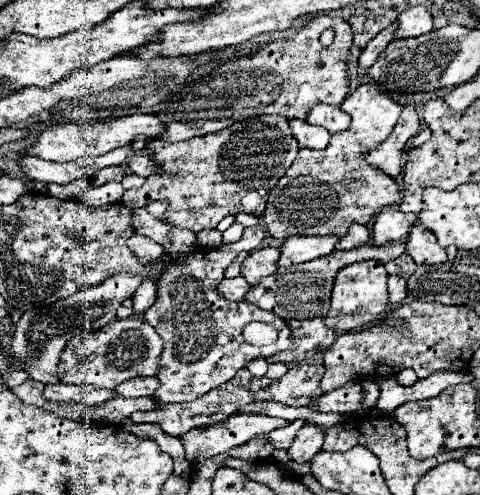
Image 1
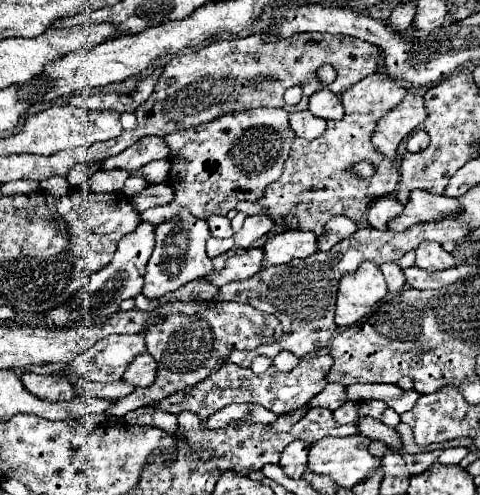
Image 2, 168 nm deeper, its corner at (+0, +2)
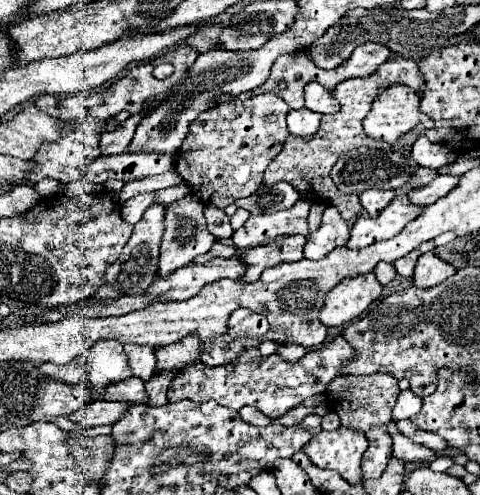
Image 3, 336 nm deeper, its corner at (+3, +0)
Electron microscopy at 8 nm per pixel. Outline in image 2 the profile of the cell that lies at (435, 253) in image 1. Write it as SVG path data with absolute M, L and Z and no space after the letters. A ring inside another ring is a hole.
M421 243L417 249L417 261L415 265L427 271L441 271L455 265L455 259L451 253L447 253L439 243Z

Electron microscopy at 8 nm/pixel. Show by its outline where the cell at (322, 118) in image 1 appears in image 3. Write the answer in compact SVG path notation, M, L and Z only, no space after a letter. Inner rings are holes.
M308 83L304 89L306 107L318 113L338 113L338 101L328 89L322 89L320 83Z

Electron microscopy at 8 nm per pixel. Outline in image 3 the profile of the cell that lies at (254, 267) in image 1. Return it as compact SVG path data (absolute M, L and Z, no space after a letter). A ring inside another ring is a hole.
M238 257L230 259L210 259L208 263L190 263L172 271L168 277L158 277L146 289L148 295L156 297L154 301L186 301L198 291L218 279L238 279L246 265Z

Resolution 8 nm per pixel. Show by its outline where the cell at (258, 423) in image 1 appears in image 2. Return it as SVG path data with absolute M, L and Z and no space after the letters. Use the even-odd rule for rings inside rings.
M329 383L319 395L315 395L309 403L307 409L315 409L315 407L325 407L325 409L339 409L343 403L347 401L347 389L343 385L337 383Z

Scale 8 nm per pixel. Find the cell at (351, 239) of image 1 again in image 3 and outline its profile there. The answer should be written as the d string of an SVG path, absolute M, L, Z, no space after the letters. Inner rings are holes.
M330 205L324 211L320 229L310 233L308 243L304 247L304 257L312 259L312 261L318 261L318 259L326 257L332 249L344 245L348 241L348 235L350 235L348 223L340 217L338 209Z

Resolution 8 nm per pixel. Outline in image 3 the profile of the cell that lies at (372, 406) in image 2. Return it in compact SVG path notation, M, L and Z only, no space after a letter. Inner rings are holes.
M346 375L332 379L326 387L328 405L332 411L338 413L340 423L350 429L364 431L368 443L368 449L362 459L362 471L364 479L376 479L386 469L390 457L392 457L392 437L388 433L388 423L392 421L392 407L396 403L400 389L398 379L390 375L370 375L370 377L358 377L358 375Z

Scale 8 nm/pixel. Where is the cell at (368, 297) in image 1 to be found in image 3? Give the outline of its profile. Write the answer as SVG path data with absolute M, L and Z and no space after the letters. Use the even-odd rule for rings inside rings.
M364 273L354 279L340 281L332 291L326 293L326 301L320 311L320 321L326 327L340 327L358 319L370 303L374 303L382 293L374 273Z

